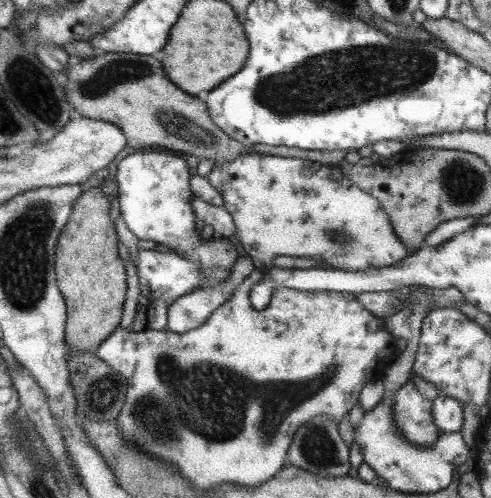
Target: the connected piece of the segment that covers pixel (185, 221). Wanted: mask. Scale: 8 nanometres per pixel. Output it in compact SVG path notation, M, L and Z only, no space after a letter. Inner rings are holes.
M142 150L129 154L122 158L116 165L115 180L118 184L117 200L119 204L120 216L125 222L125 226L131 234L138 240L152 240L159 245L171 246L175 248L173 253L184 256L200 264L204 282L197 286L206 287L207 285L216 285L227 276L228 270L233 266L237 258L237 251L233 245L224 237L214 237L210 242L201 243L200 232L194 229L193 211L189 206L189 169L187 162L175 155L165 153L143 153Z

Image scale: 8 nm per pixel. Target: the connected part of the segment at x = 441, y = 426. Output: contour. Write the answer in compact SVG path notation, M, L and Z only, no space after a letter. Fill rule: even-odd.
M439 394L432 400L430 410L437 432L458 433L462 425L462 408L457 399Z

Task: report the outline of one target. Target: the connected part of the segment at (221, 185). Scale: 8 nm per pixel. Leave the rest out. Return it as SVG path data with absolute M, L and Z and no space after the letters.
M251 152L240 154L229 162L222 161L215 163L215 166L211 168L211 172L209 172L206 178L209 184L222 196L222 207L231 215L233 224L235 225L236 238L243 247L243 252L251 258L251 262L257 270L271 268L273 259L276 258L276 256L313 259L314 261L319 261L323 268L364 271L366 268L393 266L409 255L408 250L401 244L401 241L394 233L388 216L381 208L379 201L365 191L357 189L355 185L343 178L340 170L336 168L336 165L323 165L307 159L303 160L295 157L281 157Z

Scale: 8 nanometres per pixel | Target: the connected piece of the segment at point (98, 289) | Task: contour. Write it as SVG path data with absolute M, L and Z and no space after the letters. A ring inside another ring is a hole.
M98 187L83 190L73 203L71 214L59 233L54 250L54 273L56 285L66 306L66 323L64 324L64 342L70 350L95 353L96 348L116 328L122 316L122 304L125 296L124 263L117 255L117 235L114 224L109 219L109 197L101 193Z

